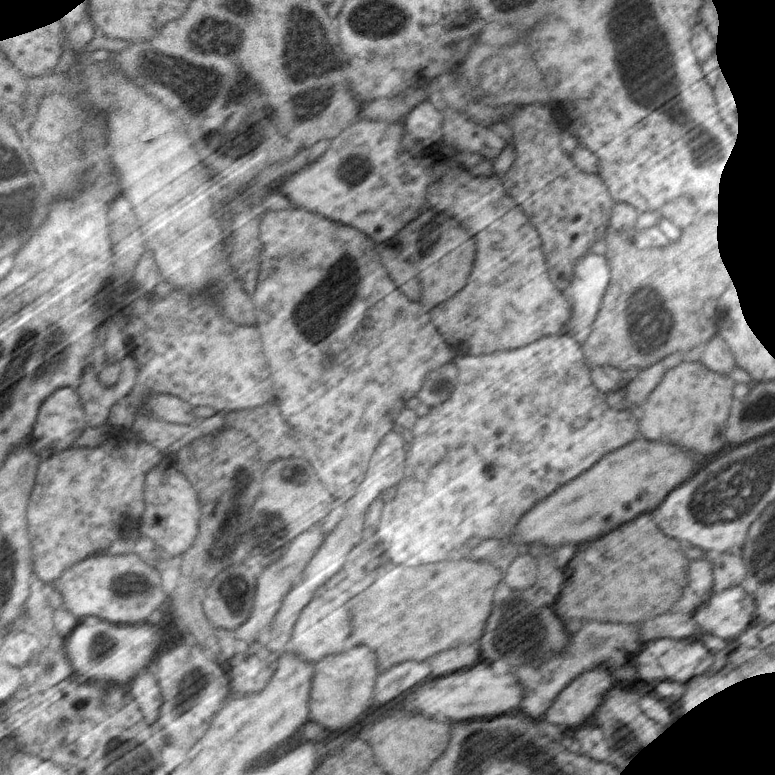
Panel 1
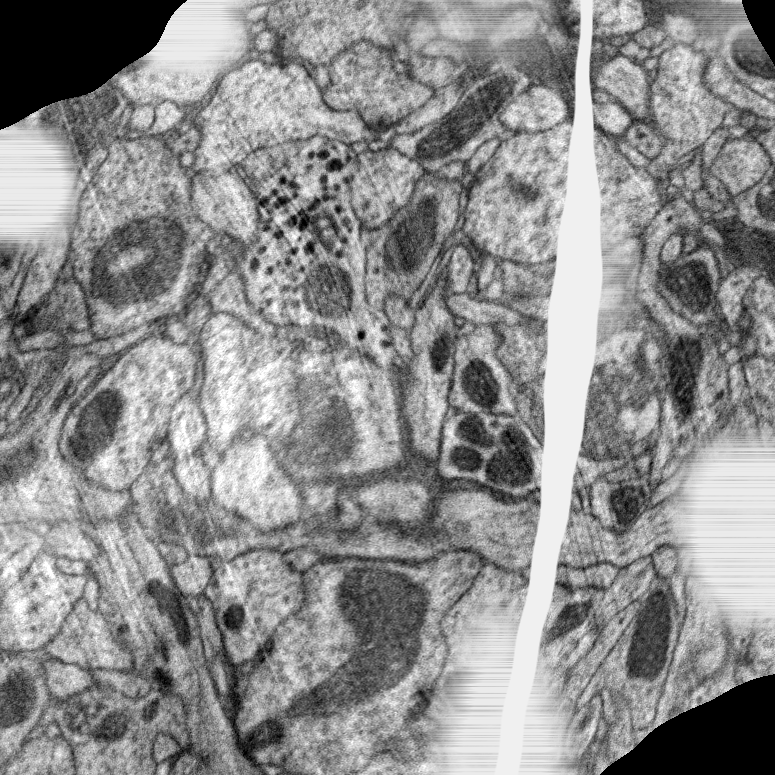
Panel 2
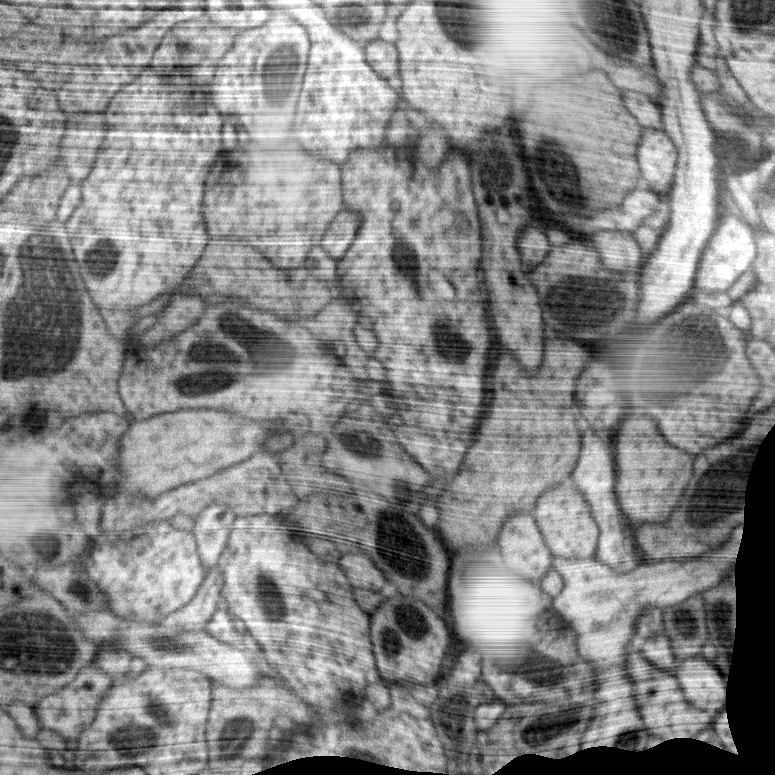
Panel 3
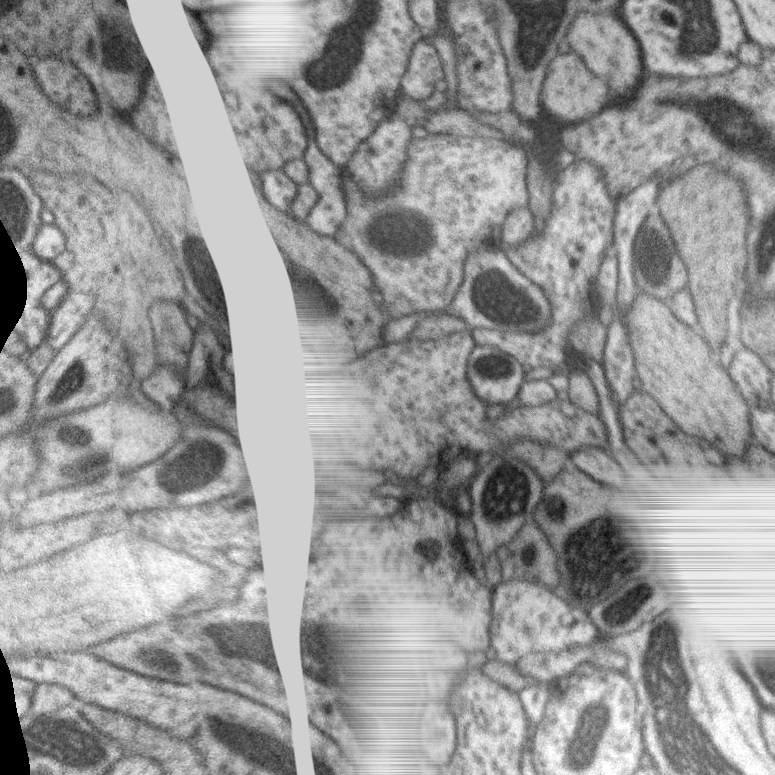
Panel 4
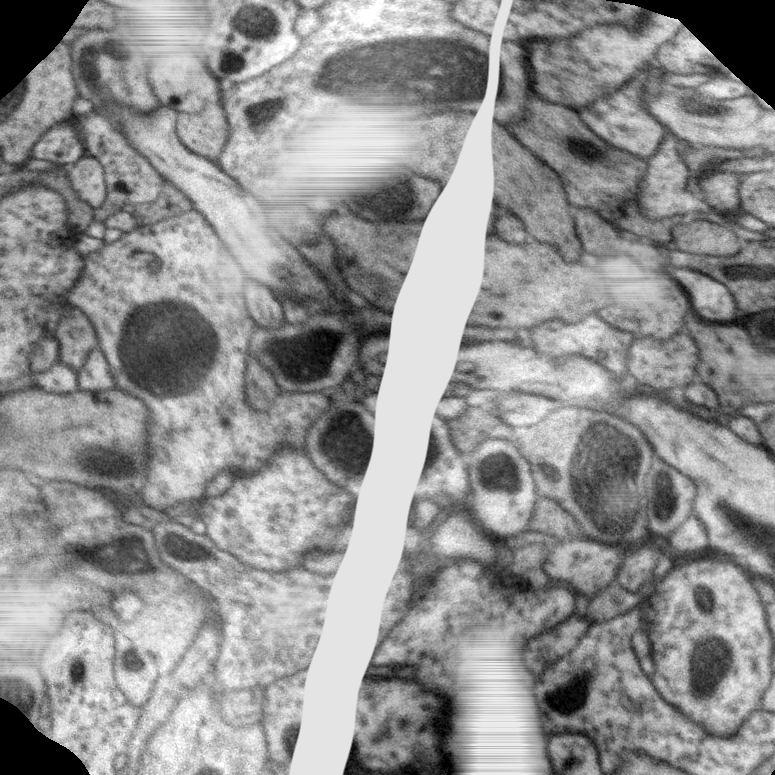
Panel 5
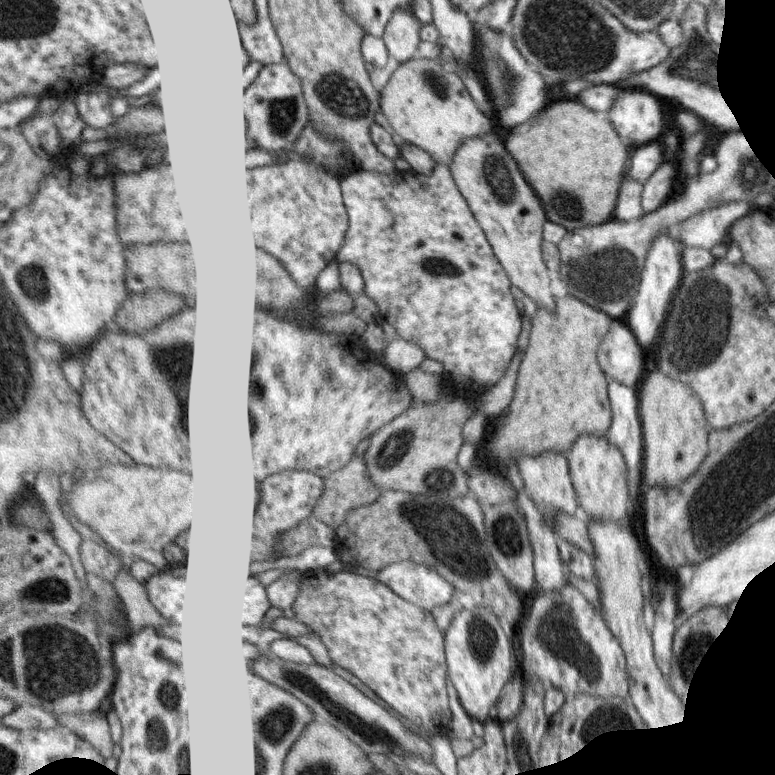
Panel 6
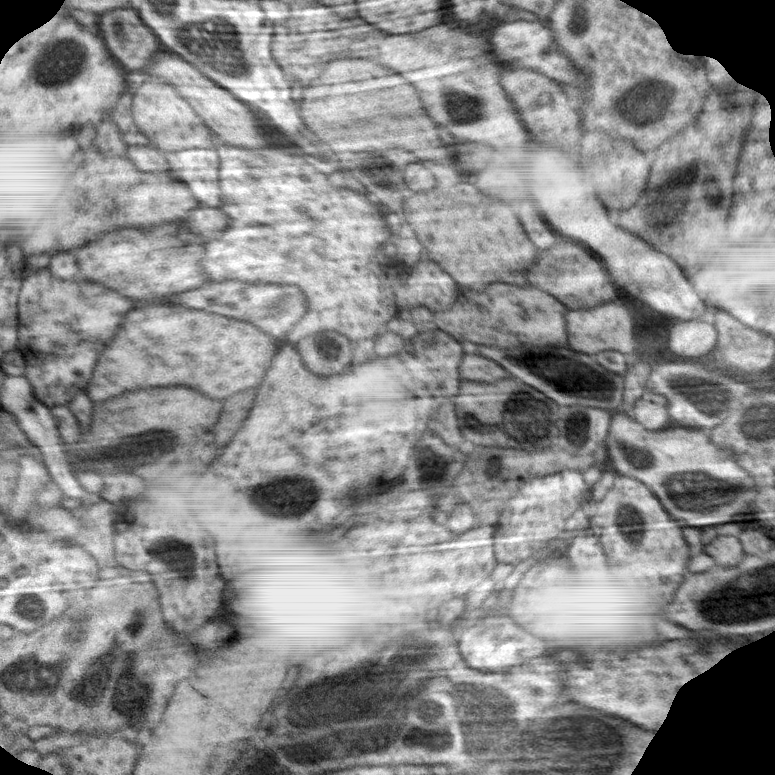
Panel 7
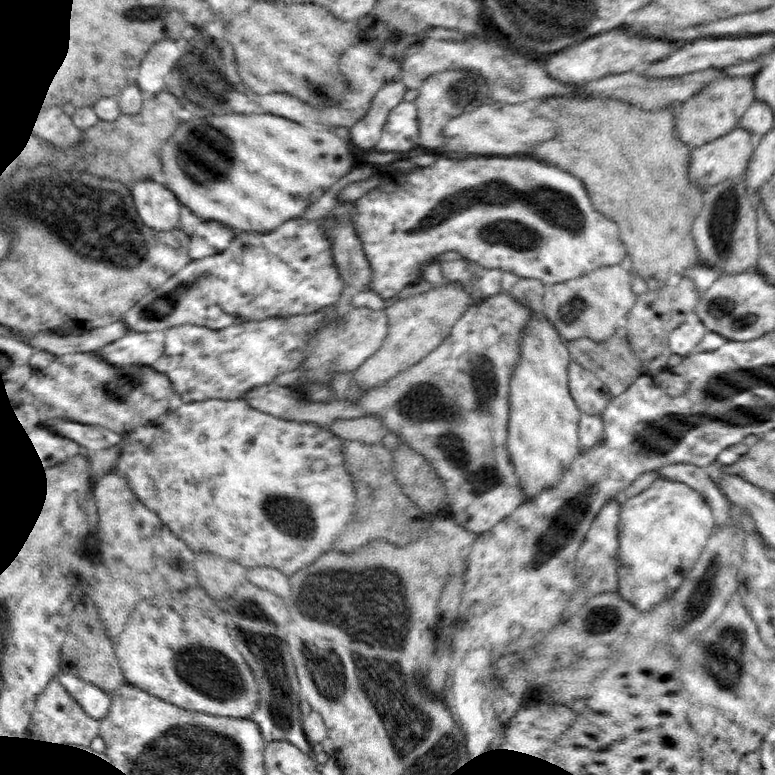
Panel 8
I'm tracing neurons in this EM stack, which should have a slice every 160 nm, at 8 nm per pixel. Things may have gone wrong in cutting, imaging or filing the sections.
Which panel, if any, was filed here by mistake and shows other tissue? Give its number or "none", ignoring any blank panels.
2

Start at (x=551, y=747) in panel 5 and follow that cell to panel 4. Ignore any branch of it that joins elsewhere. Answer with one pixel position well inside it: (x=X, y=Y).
(x=438, y=735)

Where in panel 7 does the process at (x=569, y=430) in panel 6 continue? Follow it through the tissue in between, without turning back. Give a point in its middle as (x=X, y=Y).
(x=470, y=238)

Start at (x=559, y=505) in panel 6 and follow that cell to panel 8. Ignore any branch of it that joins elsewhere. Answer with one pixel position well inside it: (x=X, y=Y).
(x=734, y=151)

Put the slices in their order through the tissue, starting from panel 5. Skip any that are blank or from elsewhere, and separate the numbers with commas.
5, 4, 7, 1, 6, 3, 8

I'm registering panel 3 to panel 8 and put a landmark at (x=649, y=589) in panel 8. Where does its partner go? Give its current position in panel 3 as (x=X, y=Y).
(x=86, y=576)

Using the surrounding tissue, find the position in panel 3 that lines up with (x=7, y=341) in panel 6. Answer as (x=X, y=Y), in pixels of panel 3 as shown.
(x=55, y=317)

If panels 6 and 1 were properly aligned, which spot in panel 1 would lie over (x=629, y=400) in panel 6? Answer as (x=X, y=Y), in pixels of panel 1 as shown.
(x=403, y=695)

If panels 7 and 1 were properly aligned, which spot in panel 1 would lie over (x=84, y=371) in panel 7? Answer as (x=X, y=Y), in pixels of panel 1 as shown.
(x=531, y=212)

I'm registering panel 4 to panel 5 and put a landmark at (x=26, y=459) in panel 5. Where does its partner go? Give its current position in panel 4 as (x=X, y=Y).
(x=163, y=217)

